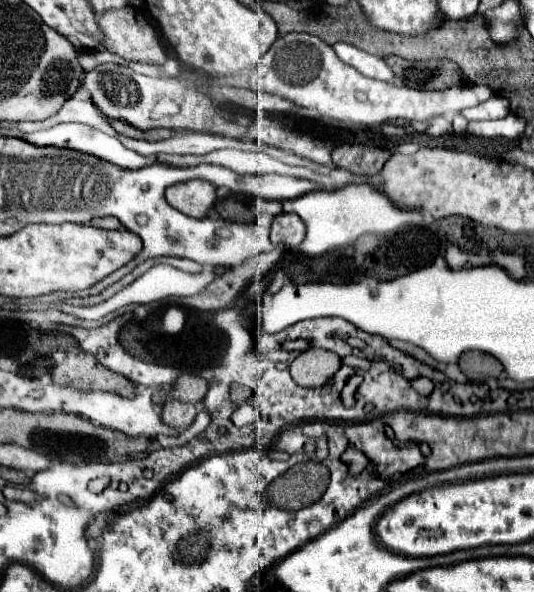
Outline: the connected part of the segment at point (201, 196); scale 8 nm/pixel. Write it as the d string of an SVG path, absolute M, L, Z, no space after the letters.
M187 181L165 191L167 199L177 199L177 209L189 217L203 219L217 201L217 191L207 181Z

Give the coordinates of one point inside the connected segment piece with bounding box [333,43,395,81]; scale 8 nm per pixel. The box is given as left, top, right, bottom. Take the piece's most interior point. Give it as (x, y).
(375, 67)

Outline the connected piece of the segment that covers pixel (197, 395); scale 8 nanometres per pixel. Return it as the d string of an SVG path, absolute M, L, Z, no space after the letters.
M185 373L175 381L173 397L187 401L187 403L197 403L197 401L203 401L207 389L209 389L209 383L203 377Z

